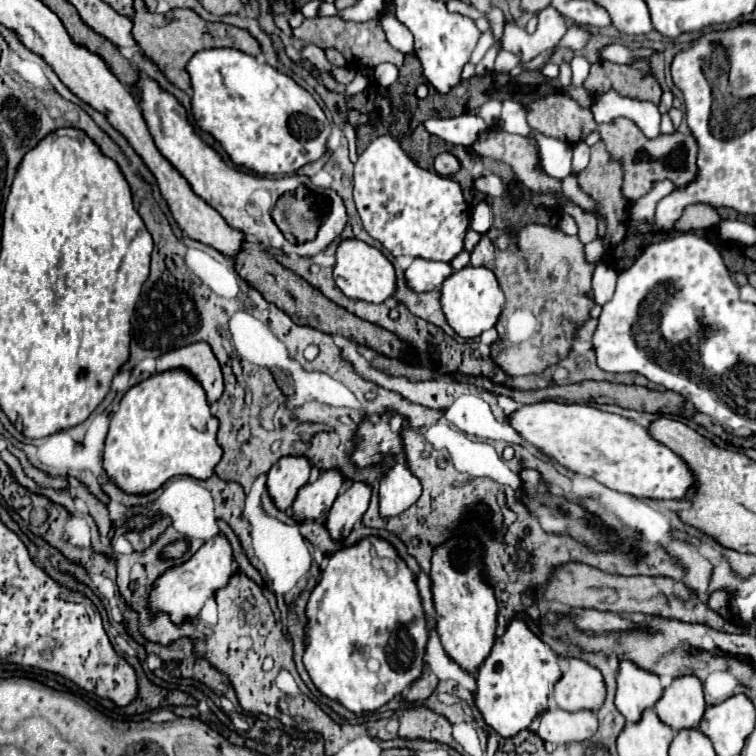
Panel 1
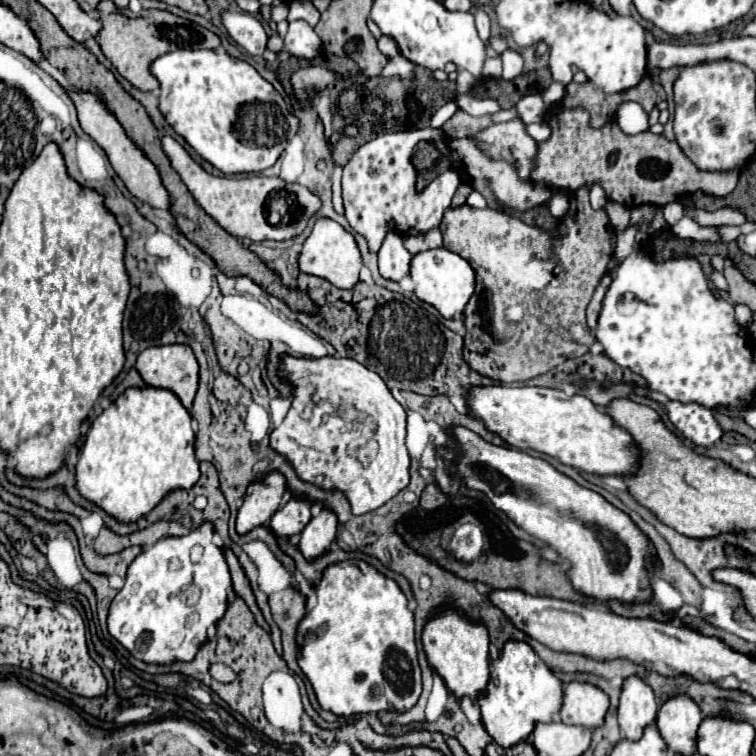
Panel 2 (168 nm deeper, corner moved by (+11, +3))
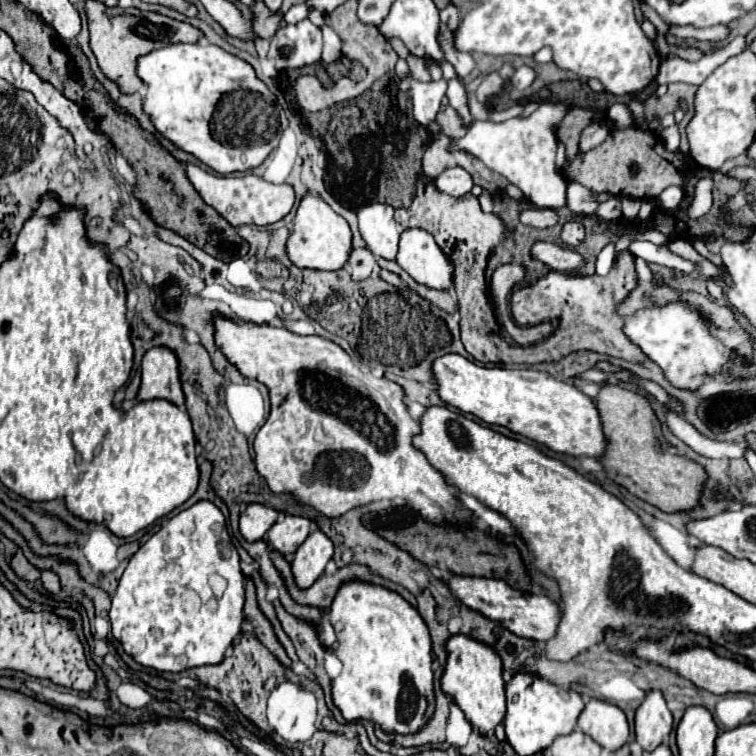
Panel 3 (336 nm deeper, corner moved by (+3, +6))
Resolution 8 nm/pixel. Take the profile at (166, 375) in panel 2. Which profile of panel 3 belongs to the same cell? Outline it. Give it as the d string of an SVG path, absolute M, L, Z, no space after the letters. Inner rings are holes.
M155 346L145 352L141 362L141 390L137 400L165 398L179 408L185 408L185 394L181 388L179 358L165 346Z

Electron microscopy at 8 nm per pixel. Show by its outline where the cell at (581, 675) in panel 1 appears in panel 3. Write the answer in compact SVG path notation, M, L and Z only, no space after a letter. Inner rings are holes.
M591 698L577 718L577 728L613 752L629 738L629 724L623 710L605 700Z

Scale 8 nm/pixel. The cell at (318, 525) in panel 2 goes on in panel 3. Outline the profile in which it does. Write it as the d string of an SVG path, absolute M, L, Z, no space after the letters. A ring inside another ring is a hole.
M315 528L307 536L307 540L297 548L295 558L291 562L299 588L307 588L325 572L325 566L331 560L333 550L335 546L323 530Z

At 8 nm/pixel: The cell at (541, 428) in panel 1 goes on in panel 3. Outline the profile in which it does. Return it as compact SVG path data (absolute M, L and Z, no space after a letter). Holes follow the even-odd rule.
M449 354L435 360L433 374L445 404L451 404L465 414L473 414L487 424L505 426L515 434L545 444L553 452L569 456L601 458L607 450L595 402L573 384L555 380L547 372L487 368L473 364L463 356Z

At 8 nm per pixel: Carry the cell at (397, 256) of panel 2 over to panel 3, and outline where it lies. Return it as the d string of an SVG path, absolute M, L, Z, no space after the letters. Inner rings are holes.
M369 204L357 212L359 230L365 238L369 250L385 260L395 262L399 252L401 226L393 218L393 206L389 204Z

